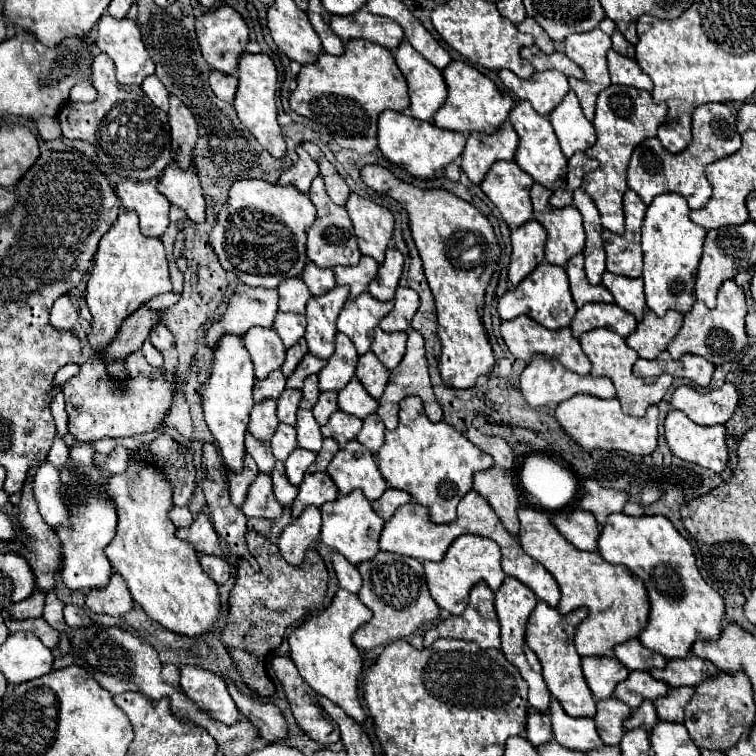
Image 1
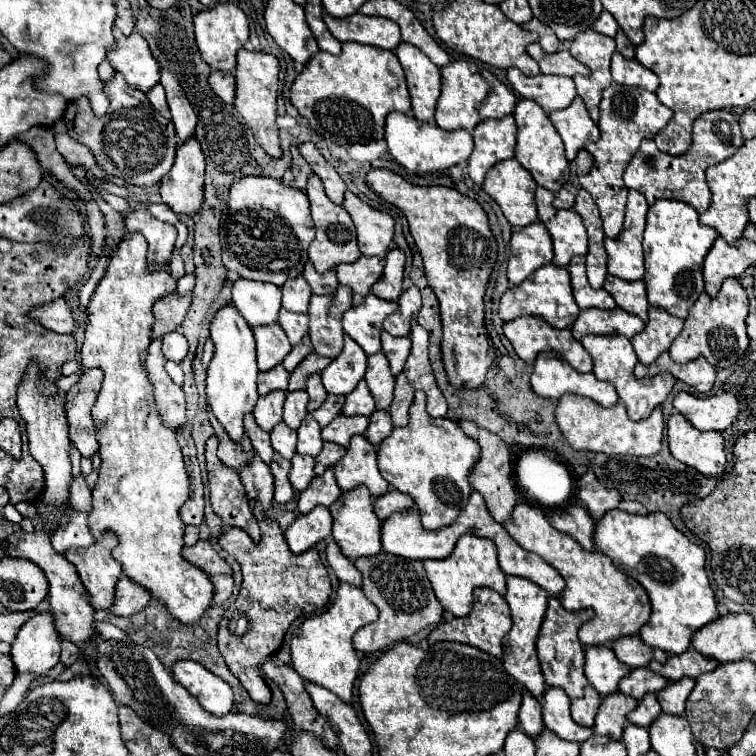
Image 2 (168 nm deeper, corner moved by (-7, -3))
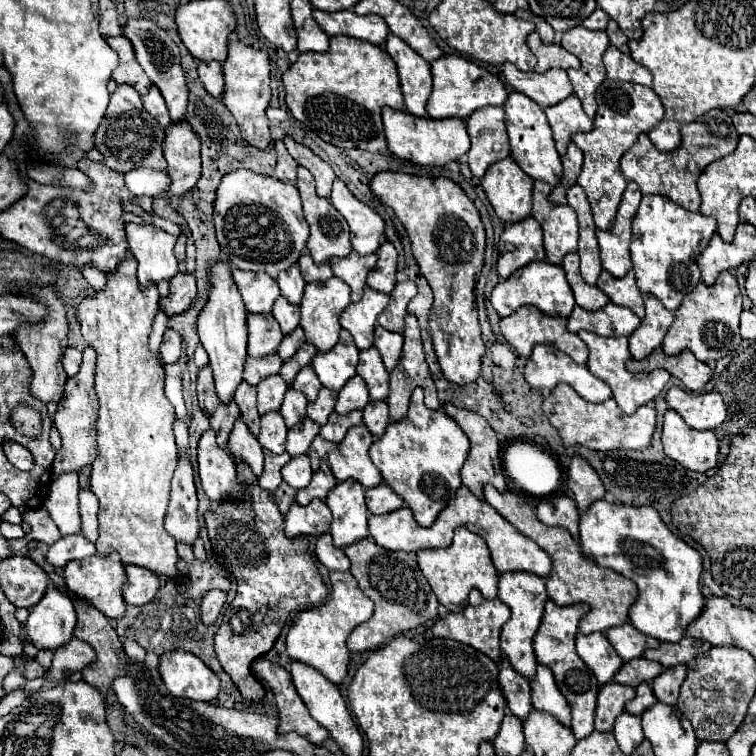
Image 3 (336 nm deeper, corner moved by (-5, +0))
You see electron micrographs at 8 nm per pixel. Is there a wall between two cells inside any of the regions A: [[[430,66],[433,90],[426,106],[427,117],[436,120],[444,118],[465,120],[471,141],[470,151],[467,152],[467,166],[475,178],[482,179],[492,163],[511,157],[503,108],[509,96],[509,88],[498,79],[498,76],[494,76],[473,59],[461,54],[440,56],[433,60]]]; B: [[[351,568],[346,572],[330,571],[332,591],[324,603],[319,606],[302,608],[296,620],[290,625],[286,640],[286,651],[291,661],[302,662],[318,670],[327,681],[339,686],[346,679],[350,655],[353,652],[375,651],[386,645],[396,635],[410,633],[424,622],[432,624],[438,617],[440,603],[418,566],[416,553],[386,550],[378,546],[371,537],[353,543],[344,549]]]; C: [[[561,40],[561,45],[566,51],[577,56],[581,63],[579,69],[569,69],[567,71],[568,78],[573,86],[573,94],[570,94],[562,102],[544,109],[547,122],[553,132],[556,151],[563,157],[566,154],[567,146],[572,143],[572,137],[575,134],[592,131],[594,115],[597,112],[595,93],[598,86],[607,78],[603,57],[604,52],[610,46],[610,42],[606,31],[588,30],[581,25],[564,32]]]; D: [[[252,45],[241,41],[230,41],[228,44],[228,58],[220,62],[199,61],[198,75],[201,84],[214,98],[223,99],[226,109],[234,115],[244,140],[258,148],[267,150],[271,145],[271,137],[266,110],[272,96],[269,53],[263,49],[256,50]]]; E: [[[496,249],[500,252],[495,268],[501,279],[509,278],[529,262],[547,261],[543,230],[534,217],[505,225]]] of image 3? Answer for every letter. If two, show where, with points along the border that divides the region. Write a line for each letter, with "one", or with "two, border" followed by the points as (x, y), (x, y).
A: two, border (502, 107), (497, 105), (484, 106), (474, 111), (465, 121)
B: two, border (349, 570), (359, 589), (374, 604), (372, 614), (347, 636), (346, 646), (350, 653)
C: two, border (573, 92), (579, 99), (583, 111), (592, 119)
D: two, border (221, 63), (224, 81), (223, 98)
E: one

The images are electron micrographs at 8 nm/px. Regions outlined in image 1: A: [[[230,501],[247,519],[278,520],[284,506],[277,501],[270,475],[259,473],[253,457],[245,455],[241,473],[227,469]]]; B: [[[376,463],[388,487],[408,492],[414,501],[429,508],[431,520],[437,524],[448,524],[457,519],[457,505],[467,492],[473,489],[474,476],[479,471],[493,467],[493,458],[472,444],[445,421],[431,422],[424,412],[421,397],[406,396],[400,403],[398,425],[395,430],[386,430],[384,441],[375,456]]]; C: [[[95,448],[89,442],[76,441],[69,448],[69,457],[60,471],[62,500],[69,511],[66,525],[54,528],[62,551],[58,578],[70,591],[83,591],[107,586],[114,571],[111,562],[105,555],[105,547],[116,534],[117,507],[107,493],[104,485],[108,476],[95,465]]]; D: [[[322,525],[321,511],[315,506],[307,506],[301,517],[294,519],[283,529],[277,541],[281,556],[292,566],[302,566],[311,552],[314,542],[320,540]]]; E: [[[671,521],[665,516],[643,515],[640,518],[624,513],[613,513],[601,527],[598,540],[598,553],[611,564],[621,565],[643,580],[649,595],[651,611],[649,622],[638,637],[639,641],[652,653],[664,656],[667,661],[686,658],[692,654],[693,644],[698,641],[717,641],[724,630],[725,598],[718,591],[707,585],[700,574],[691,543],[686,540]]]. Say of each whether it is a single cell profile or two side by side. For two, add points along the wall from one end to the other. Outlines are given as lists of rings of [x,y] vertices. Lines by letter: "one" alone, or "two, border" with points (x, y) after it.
A: two, border (258, 472), (248, 490), (240, 508)
B: one
C: one
D: one
E: one

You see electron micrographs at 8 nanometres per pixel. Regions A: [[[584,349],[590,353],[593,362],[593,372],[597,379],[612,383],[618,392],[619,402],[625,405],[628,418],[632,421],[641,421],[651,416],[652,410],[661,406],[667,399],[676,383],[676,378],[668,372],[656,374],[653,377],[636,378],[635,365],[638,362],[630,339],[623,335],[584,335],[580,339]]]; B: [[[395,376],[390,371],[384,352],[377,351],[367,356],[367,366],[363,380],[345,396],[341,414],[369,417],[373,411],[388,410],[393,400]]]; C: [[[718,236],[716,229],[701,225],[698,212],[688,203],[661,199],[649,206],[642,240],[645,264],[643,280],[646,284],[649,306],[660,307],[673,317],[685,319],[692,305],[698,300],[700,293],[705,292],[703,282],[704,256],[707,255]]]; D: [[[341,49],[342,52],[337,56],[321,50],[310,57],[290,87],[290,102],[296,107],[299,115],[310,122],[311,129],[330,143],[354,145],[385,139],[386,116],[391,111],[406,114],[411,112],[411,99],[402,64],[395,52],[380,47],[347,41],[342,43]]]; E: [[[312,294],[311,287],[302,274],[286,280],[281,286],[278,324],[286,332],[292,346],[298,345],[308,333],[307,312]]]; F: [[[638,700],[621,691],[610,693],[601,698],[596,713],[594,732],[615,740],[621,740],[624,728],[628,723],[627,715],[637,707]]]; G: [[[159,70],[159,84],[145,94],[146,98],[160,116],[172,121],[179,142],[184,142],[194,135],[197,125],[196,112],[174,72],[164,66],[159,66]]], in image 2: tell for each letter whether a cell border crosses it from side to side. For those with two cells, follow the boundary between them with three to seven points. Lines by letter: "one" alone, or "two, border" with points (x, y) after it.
A: one
B: two, border (363, 380), (367, 384), (376, 408)
C: one
D: one
E: two, border (281, 307), (284, 306), (294, 312), (306, 313)
F: one
G: two, border (158, 84), (164, 90), (171, 119)

